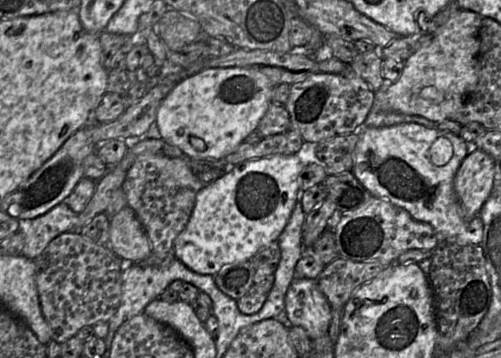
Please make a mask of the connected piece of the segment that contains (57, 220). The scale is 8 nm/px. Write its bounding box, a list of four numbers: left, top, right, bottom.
[22,202,78,261]

